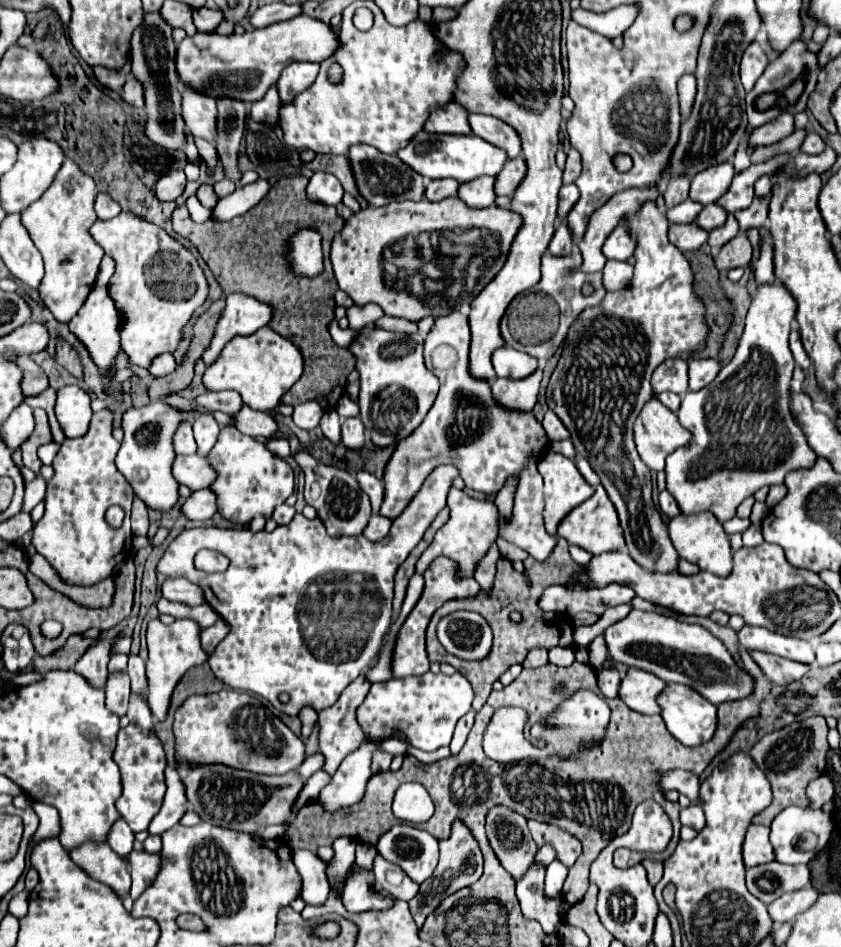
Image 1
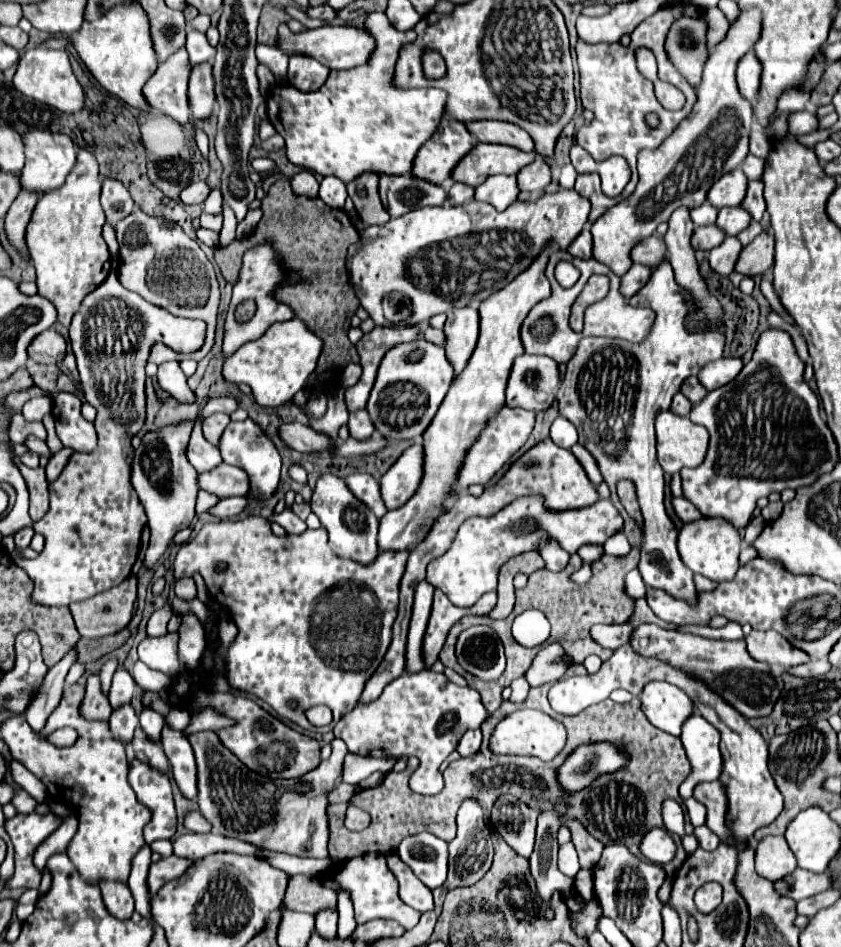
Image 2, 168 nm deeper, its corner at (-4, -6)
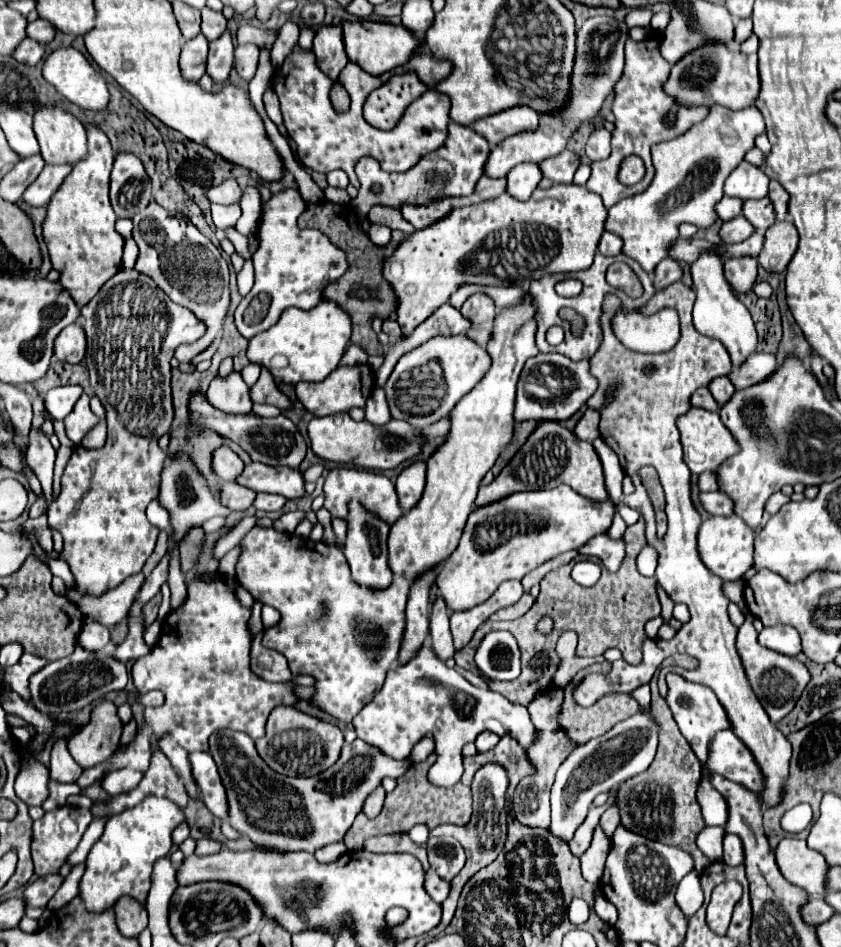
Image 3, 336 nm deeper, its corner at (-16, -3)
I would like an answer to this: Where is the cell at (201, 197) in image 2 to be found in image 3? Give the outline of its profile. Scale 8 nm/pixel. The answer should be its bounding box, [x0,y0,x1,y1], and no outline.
[206,178,240,204]

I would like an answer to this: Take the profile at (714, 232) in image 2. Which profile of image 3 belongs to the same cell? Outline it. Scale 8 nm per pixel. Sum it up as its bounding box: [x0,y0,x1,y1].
[718,216,754,244]

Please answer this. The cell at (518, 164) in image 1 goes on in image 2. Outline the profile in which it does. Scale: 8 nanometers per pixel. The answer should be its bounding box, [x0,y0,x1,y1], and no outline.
[518,155,552,195]

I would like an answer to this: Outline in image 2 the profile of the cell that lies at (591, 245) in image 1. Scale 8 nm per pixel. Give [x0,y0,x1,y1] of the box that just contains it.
[594,11,760,277]

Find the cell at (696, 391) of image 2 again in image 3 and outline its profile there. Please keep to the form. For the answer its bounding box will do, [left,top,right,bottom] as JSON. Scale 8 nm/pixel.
[708,376,732,404]

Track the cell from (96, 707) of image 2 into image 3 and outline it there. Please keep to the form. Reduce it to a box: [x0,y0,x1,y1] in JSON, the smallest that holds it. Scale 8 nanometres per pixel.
[68,700,122,768]

